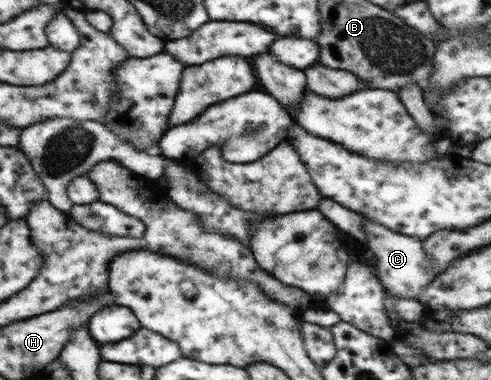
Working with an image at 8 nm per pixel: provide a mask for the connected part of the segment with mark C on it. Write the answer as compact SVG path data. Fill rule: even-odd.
M366 218L362 229L367 234L366 248L372 251L376 259L375 274L379 278L383 288L388 289L394 296L405 300L406 298L420 301L420 296L426 286L430 286L432 280L439 276L438 269L432 267L432 261L424 253L424 241L416 237L408 237L394 232Z

